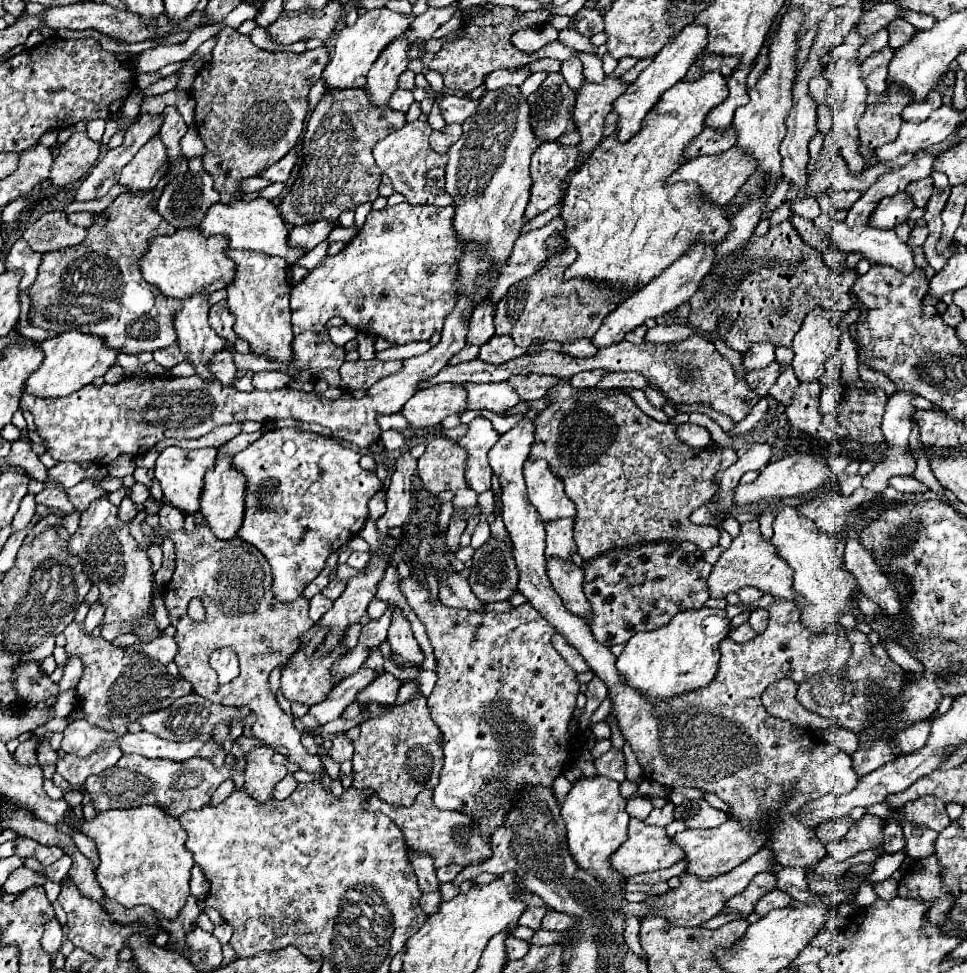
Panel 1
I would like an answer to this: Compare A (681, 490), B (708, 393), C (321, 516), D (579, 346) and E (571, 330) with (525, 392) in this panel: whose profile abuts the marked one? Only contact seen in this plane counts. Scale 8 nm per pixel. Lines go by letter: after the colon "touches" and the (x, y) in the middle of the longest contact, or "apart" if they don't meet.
A: touches (550, 387)
B: touches (531, 374)
C: apart
D: apart
E: apart

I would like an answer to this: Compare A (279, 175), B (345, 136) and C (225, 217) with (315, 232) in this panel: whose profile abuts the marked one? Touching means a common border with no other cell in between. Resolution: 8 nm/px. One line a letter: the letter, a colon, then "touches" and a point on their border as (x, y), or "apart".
A: apart
B: touches (314, 222)
C: touches (292, 247)

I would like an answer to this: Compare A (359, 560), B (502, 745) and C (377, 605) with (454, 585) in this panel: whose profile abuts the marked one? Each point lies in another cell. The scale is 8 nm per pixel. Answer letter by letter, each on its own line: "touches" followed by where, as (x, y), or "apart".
A: apart
B: touches (460, 608)
C: apart

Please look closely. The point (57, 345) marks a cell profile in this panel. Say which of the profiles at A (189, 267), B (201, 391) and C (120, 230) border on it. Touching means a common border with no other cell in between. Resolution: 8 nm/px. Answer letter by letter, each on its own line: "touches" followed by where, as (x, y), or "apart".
A: apart
B: touches (56, 396)
C: touches (92, 335)

